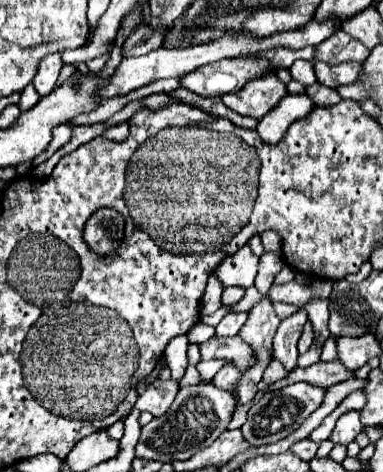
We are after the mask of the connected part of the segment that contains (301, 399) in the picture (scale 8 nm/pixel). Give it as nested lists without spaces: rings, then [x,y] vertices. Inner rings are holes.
[[[292,384],[286,386],[282,390],[276,392],[266,392],[248,412],[248,420],[244,422],[242,436],[246,442],[250,442],[252,446],[262,446],[262,444],[272,444],[278,442],[280,438],[288,436],[292,430],[296,430],[296,426],[300,426],[300,422],[304,422],[324,400],[326,390],[312,386],[312,384]]]

